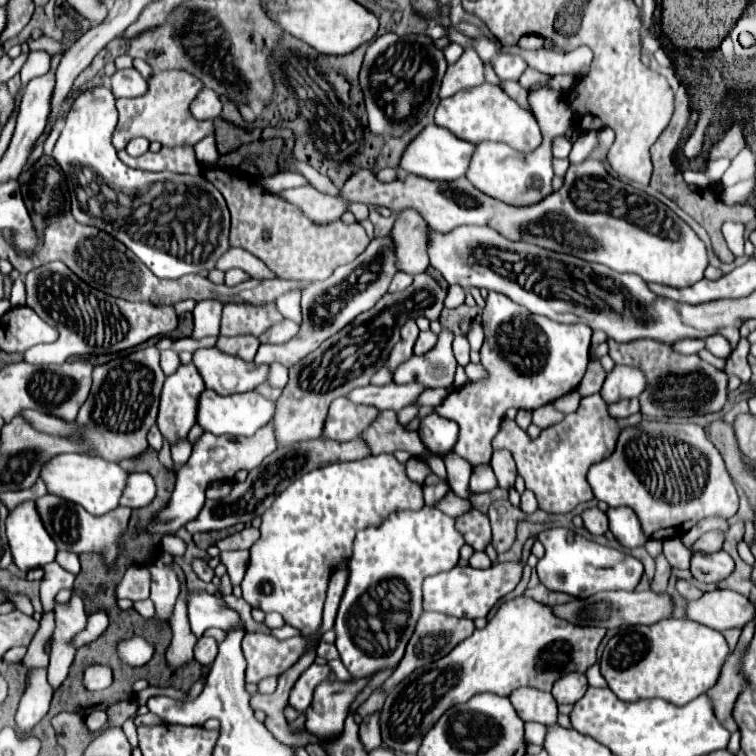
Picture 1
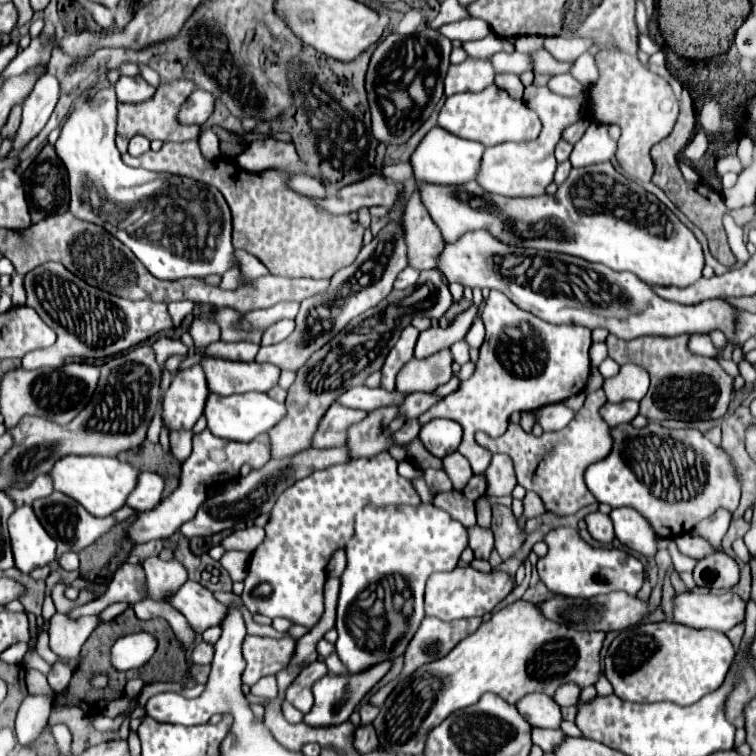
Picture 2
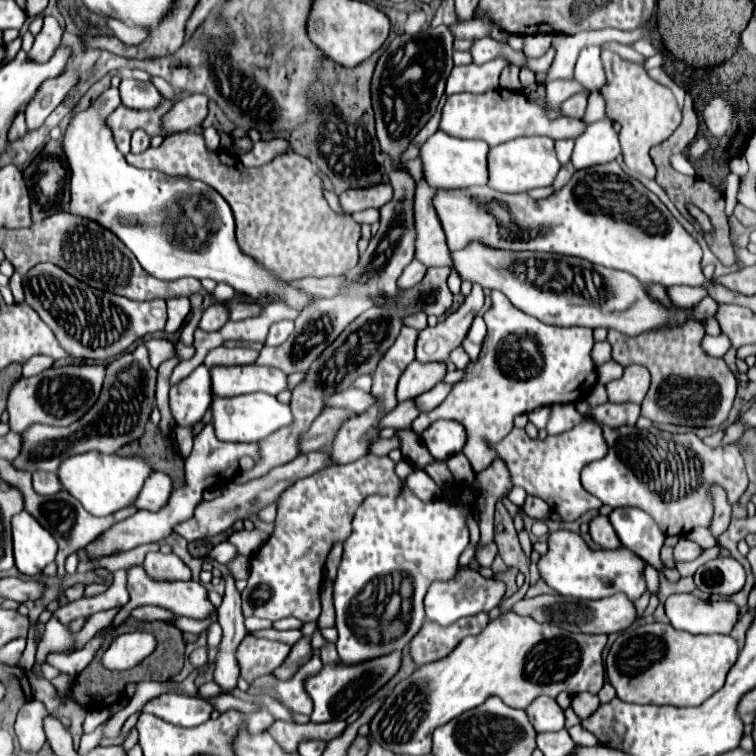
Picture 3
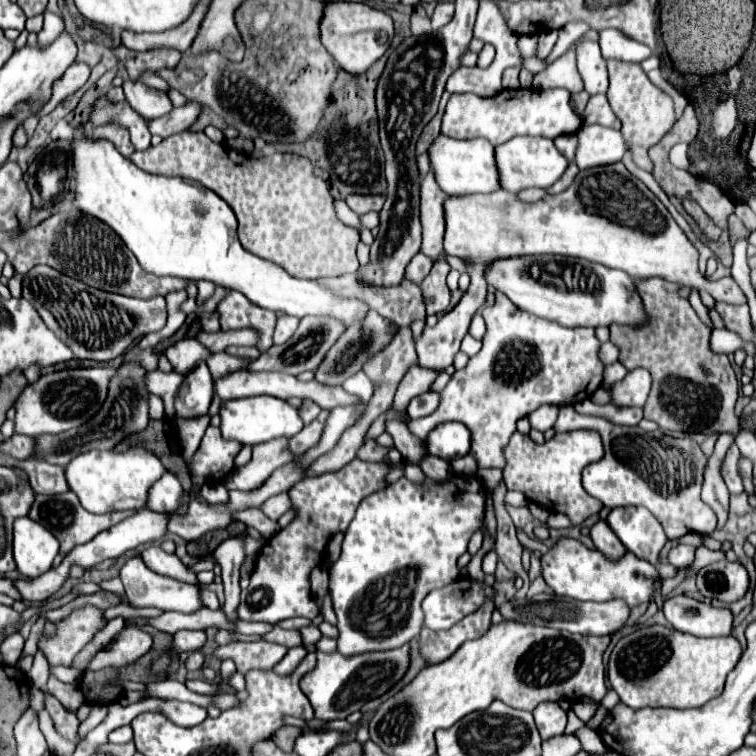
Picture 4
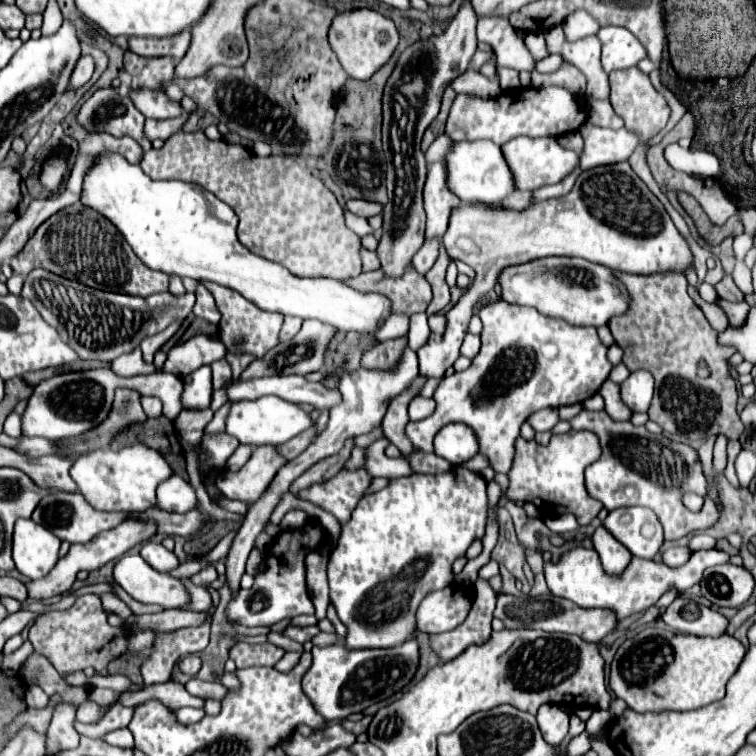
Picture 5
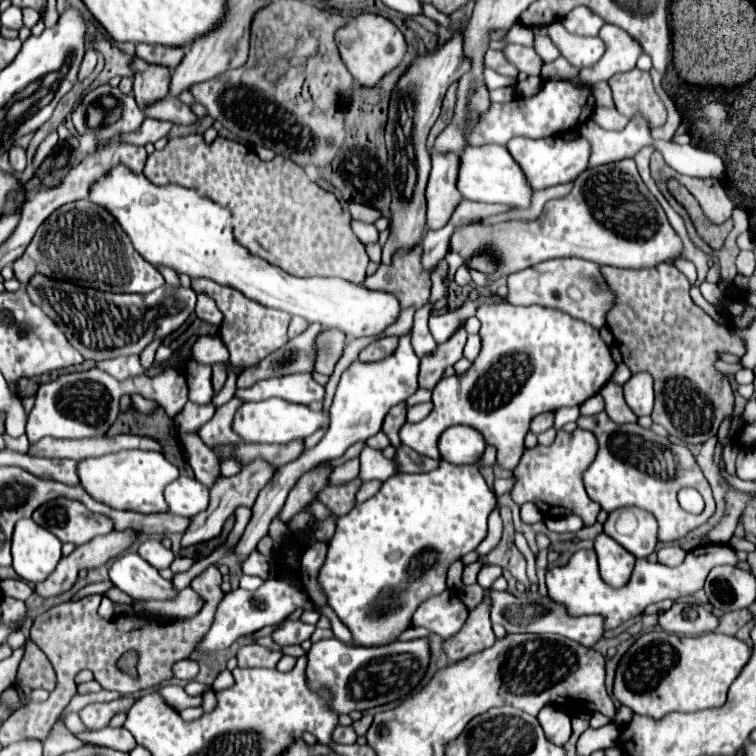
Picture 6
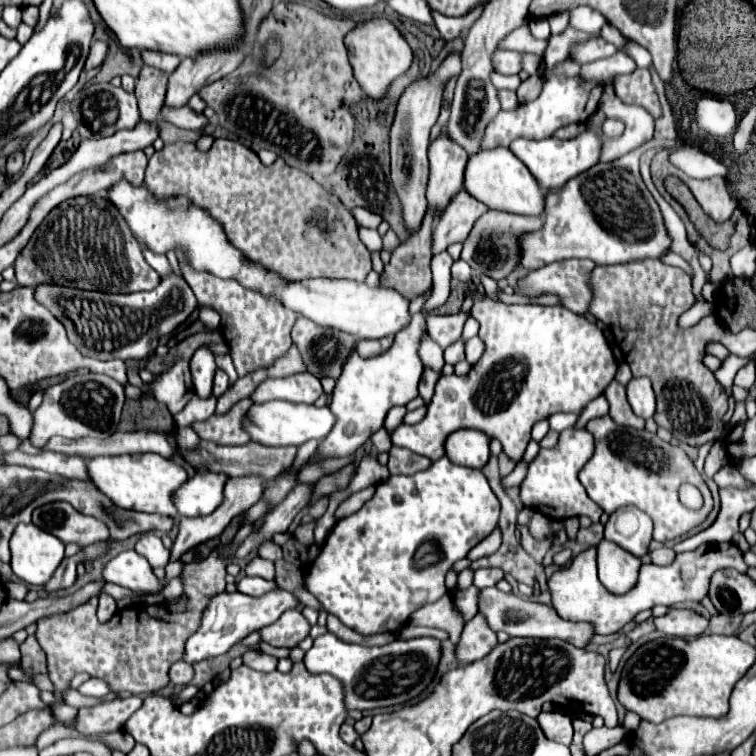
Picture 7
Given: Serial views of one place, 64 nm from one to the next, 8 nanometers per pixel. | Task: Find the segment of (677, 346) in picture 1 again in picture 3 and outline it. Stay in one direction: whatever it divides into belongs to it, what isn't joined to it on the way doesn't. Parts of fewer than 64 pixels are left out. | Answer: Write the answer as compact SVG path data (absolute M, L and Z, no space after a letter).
M704 334L704 340L700 346L704 346L704 352L708 352L708 356L724 356L726 350L730 348L730 340L726 338L726 334L720 334L716 338Z

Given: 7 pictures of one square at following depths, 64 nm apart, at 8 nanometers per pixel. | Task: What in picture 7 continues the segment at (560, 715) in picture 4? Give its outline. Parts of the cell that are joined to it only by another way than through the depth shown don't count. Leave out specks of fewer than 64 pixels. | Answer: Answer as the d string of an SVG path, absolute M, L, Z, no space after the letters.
M558 710L540 712L538 722L540 722L540 728L544 730L548 740L570 746L570 742L572 742L572 720L568 714L558 712Z

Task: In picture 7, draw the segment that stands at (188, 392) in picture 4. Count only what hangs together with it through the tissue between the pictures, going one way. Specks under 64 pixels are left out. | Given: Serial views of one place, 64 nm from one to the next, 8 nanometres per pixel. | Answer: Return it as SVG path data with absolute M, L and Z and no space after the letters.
M204 348L196 350L190 360L190 372L192 372L196 396L208 398L212 394L212 380L214 380L214 372L216 372L214 356L210 352L206 352Z

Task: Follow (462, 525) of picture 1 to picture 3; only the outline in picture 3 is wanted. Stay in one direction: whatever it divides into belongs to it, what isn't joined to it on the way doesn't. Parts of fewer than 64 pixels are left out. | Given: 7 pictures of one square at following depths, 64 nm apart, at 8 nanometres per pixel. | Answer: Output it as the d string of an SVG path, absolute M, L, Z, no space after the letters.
M490 542L486 546L476 546L476 560L480 566L492 566L492 560L496 556L496 544Z

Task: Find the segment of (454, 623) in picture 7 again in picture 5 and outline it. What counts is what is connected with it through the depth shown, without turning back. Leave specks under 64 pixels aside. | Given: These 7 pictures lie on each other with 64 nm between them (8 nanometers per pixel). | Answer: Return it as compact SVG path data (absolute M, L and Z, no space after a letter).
M450 584L424 598L418 608L420 632L448 632L460 626L474 602L474 590L464 584Z

